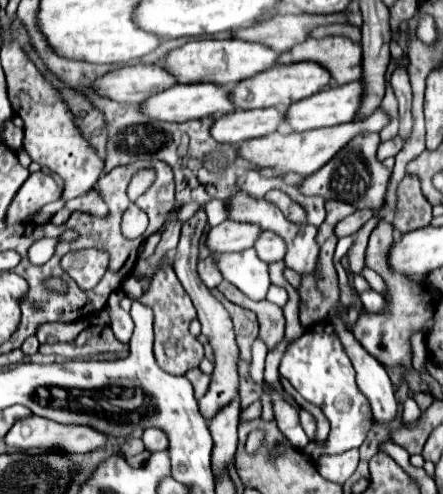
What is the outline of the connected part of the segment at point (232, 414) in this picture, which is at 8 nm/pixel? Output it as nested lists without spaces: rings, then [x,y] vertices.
[[[239,395],[225,405],[211,421],[209,431],[213,437],[213,455],[211,455],[211,467],[213,475],[219,477],[229,469],[231,459],[237,451],[237,425],[239,425],[239,409],[241,399]]]

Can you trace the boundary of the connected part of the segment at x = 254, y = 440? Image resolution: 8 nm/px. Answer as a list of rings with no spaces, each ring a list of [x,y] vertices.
[[[251,431],[249,433],[249,437],[247,437],[247,453],[249,455],[253,455],[253,453],[257,453],[257,449],[263,445],[263,439],[265,439],[265,435],[261,433],[261,431]]]

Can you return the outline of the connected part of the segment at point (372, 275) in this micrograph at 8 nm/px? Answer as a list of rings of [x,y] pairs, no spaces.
[[[363,267],[361,275],[365,275],[365,279],[367,279],[367,283],[371,285],[371,289],[375,289],[375,291],[379,291],[379,293],[385,293],[385,283],[383,283],[383,279],[381,279],[375,271],[371,271],[369,267]]]

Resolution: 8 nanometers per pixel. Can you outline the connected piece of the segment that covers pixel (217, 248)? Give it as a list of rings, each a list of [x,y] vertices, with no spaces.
[[[223,221],[221,225],[213,227],[207,235],[207,247],[213,253],[229,253],[229,251],[243,251],[253,247],[253,243],[263,233],[263,227],[253,223],[233,223]]]

